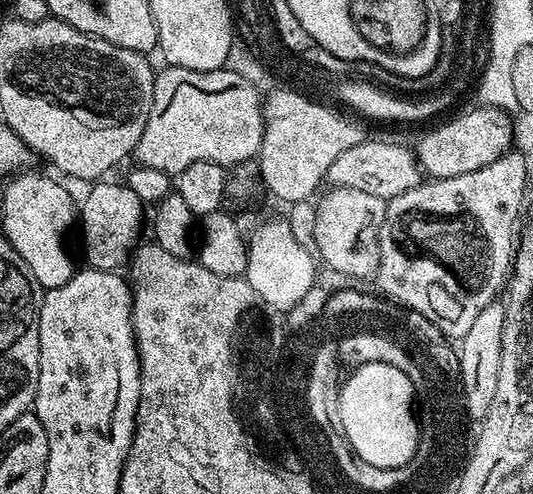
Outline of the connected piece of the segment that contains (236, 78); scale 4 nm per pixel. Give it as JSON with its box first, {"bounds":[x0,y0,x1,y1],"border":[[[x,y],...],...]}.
{"bounds":[134,65,263,175],"border":[[[167,65],[155,74],[153,107],[145,123],[145,131],[137,143],[134,160],[145,167],[155,167],[172,175],[185,171],[189,163],[212,161],[224,167],[232,167],[258,158],[263,142],[263,103],[259,89],[247,77],[234,73],[231,67],[213,71],[189,71],[185,67]]]}

